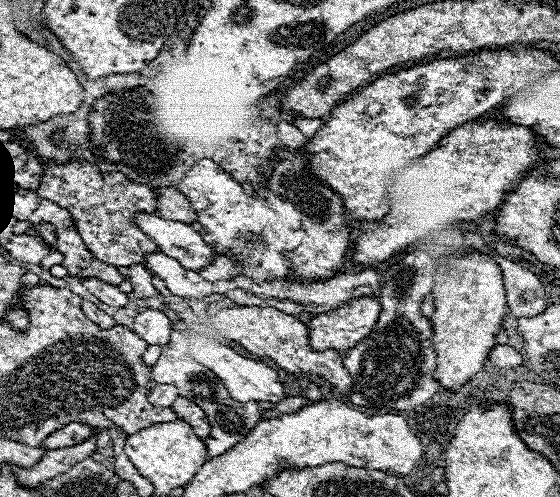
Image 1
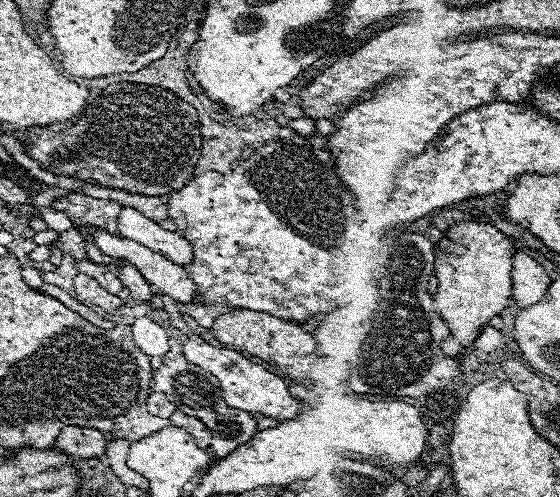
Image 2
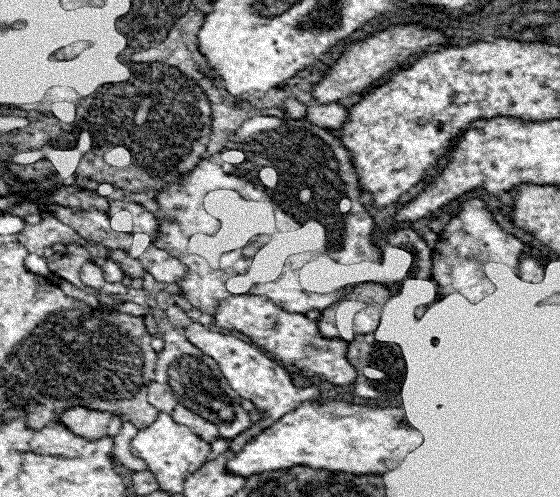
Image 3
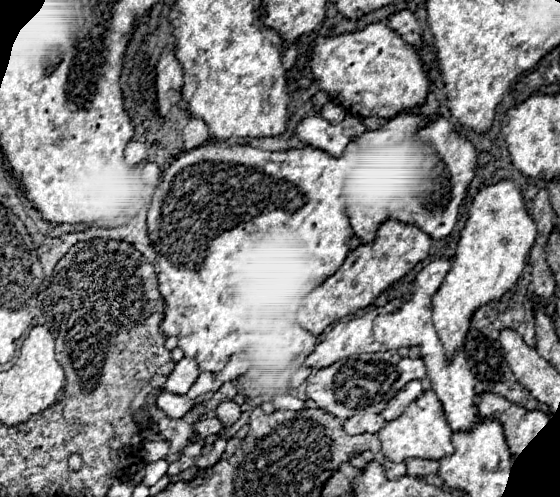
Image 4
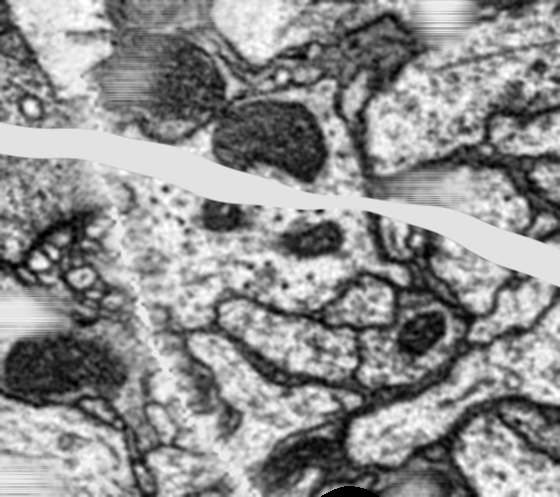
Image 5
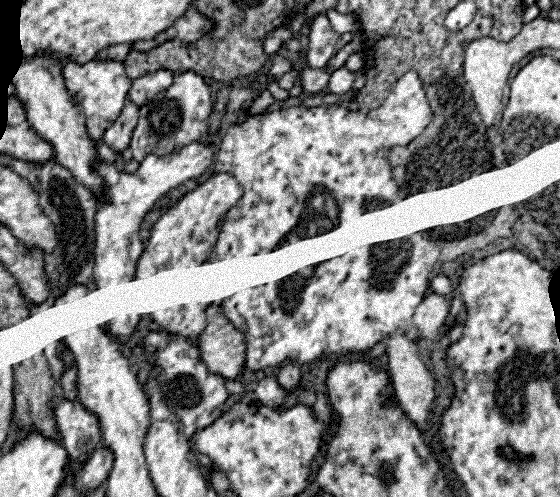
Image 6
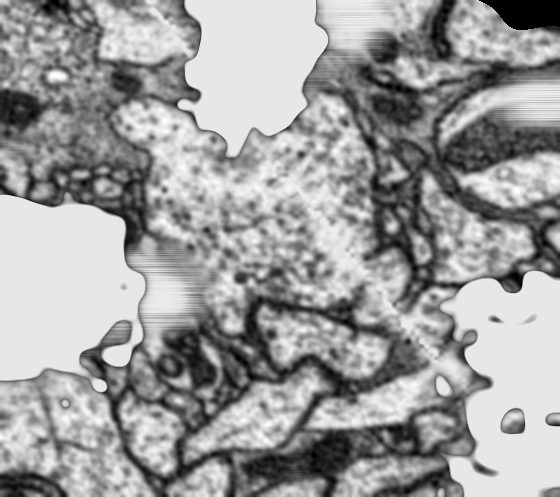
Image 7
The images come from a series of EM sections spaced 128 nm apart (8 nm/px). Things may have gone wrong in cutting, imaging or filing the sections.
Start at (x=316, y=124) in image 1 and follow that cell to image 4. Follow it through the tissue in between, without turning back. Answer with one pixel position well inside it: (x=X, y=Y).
(x=151, y=174)

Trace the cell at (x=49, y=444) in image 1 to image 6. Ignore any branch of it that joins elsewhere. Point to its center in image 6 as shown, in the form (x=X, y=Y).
(x=192, y=26)

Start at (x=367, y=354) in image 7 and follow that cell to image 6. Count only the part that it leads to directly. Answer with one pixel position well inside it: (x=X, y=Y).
(x=181, y=239)

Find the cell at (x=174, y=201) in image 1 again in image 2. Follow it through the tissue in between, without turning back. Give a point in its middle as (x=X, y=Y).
(x=156, y=208)

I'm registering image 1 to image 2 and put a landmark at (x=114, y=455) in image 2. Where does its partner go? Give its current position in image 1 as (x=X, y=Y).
(x=115, y=446)

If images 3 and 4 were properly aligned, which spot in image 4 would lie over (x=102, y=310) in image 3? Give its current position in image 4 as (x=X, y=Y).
(x=258, y=435)

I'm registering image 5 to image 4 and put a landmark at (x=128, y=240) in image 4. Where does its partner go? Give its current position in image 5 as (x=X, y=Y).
(x=220, y=92)

